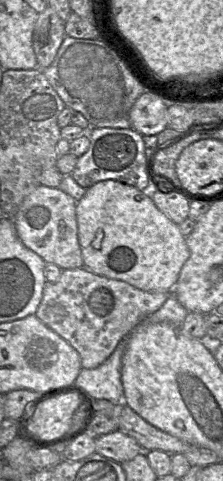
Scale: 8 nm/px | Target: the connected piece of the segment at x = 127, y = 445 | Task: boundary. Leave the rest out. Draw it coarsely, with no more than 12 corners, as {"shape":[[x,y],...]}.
{"shape":[[120,430],[96,436],[95,453],[120,464],[143,451]]}

